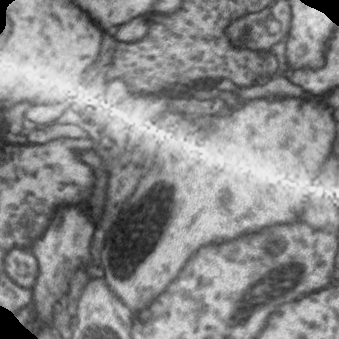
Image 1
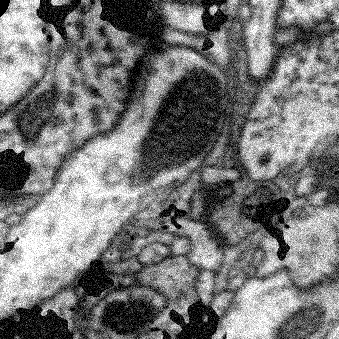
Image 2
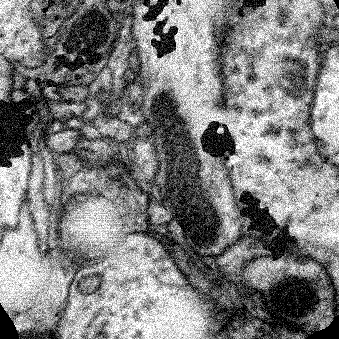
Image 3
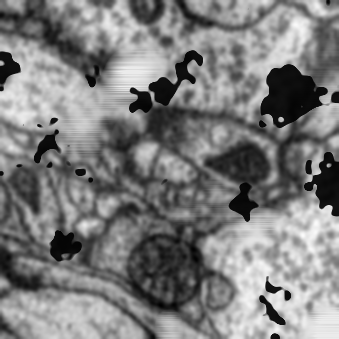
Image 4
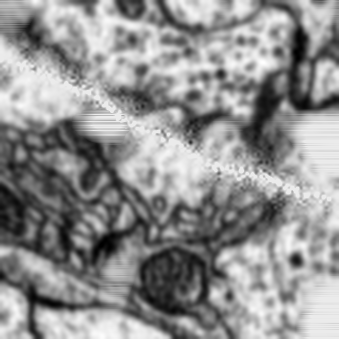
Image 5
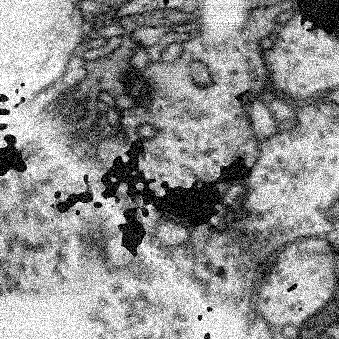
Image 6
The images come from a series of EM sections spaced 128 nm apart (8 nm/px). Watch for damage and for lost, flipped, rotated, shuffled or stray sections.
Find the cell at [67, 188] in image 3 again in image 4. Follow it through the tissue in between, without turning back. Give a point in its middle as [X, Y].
[111, 251]

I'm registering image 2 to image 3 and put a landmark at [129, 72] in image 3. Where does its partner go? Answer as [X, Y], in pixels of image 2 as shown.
[121, 245]

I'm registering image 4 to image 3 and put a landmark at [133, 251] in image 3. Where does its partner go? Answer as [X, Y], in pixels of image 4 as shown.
[208, 248]

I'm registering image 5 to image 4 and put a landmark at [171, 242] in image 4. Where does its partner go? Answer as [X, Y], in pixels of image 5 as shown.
[182, 252]

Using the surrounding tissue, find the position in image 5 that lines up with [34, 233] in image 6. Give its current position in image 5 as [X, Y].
[292, 275]

